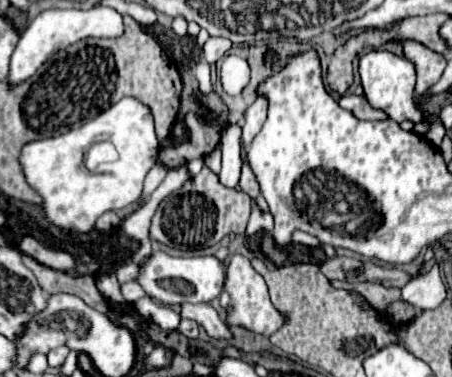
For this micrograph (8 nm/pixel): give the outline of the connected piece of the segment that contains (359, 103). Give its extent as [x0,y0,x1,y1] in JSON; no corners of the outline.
[339,95,387,121]

